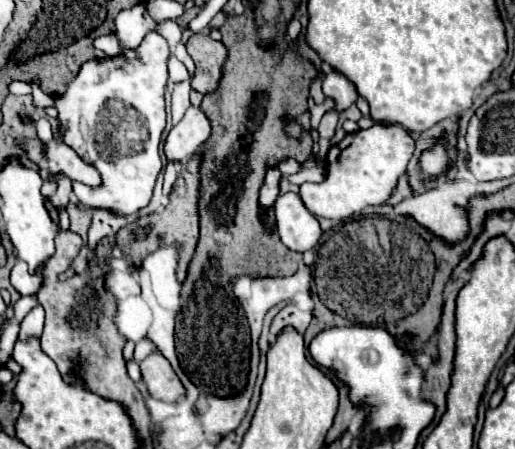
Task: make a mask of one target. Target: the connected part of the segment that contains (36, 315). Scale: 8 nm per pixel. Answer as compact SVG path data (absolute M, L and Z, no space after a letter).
M36 307L32 309L20 323L20 339L24 337L38 337L44 329L44 309Z

